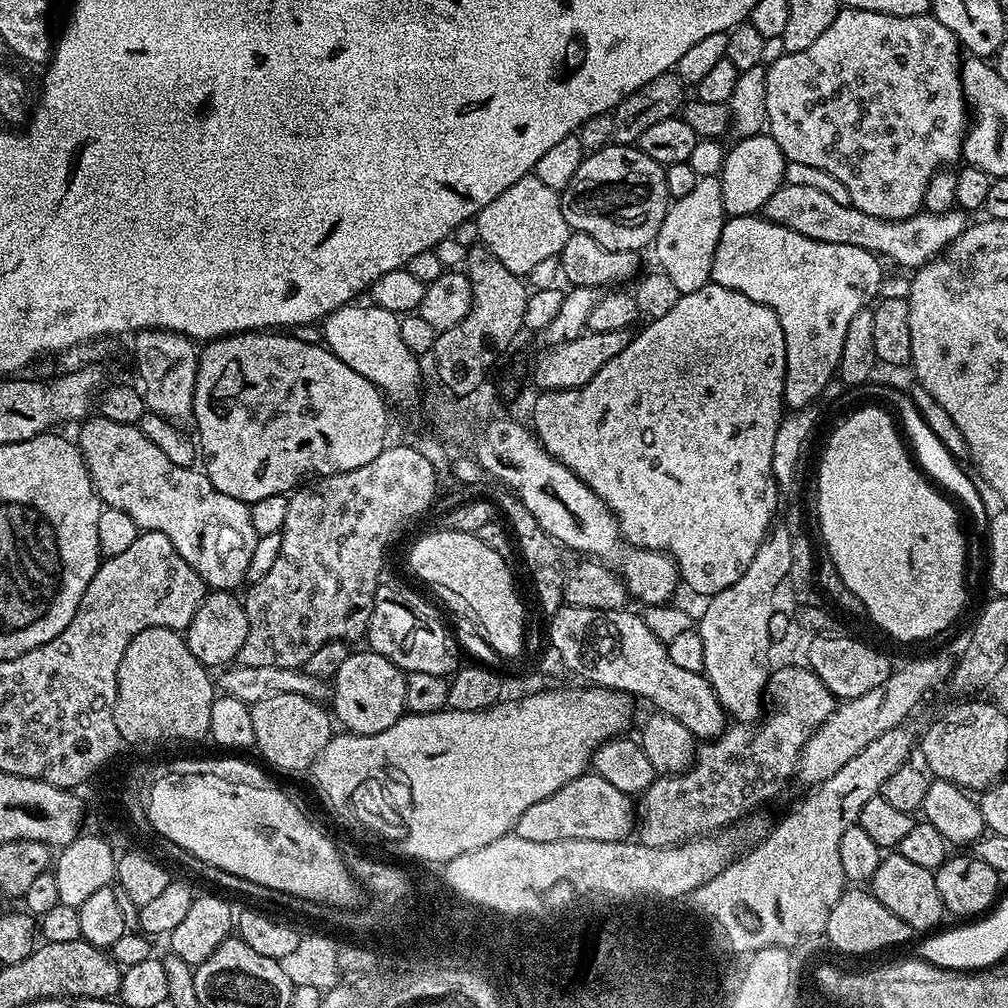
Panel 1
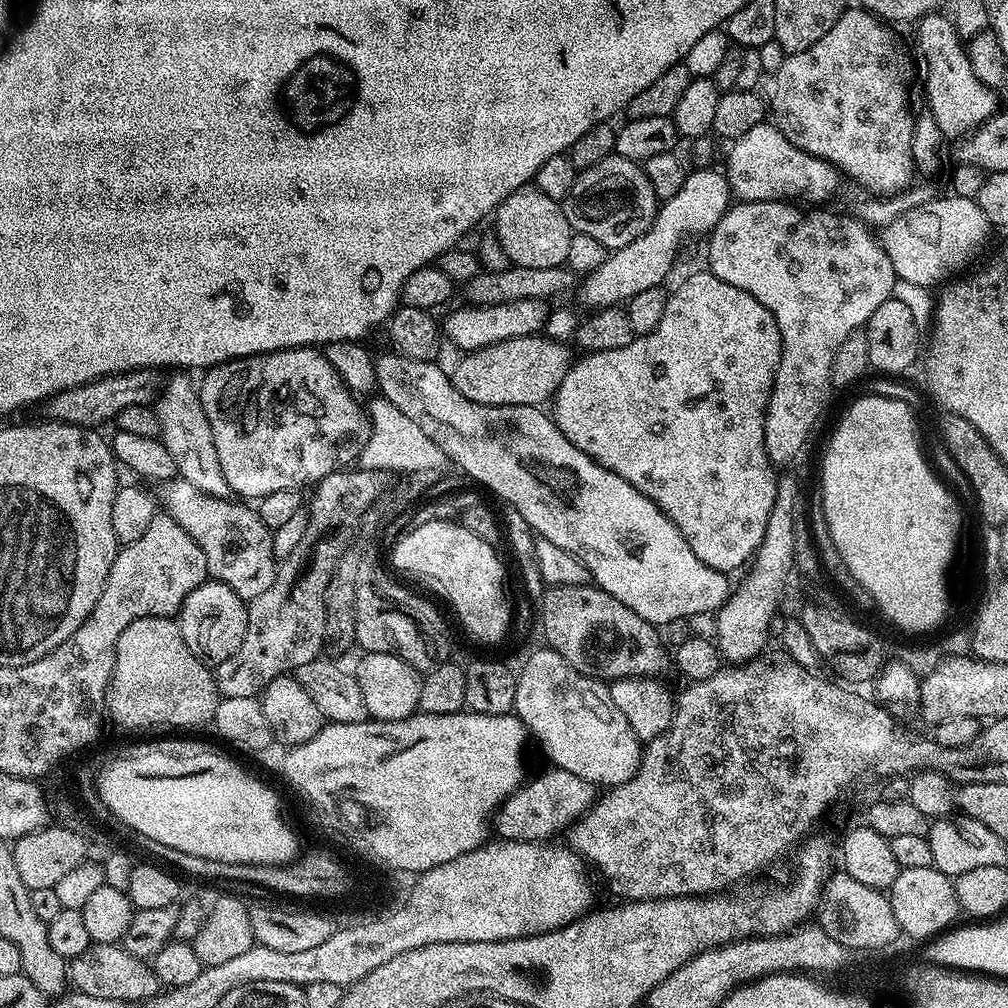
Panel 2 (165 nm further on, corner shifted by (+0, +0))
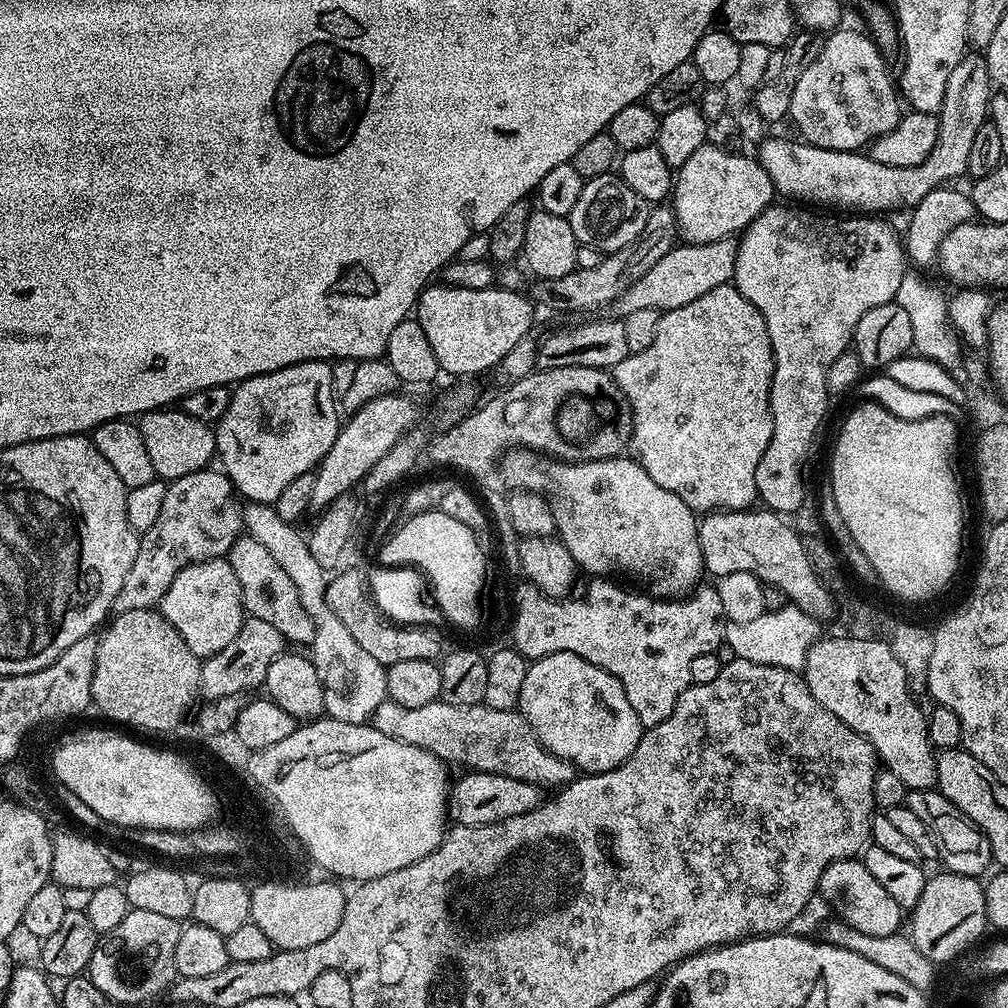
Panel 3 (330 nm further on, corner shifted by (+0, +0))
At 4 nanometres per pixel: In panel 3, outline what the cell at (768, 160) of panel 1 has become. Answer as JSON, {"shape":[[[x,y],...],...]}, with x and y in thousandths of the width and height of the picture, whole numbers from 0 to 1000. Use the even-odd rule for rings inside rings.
{"shape":[[[972,52],[958,54],[953,55],[946,68],[942,69],[935,105],[929,115],[932,121],[931,137],[918,161],[910,166],[877,165],[855,151],[819,149],[796,139],[788,141],[764,135],[755,140],[752,158],[764,173],[771,191],[775,195],[786,194],[792,197],[789,199],[798,202],[815,200],[825,205],[822,207],[833,210],[871,212],[873,208],[893,203],[906,206],[927,188],[947,180],[944,178],[952,174],[955,176],[960,169],[963,142],[979,122],[982,113],[980,103],[986,94],[979,57]]]}

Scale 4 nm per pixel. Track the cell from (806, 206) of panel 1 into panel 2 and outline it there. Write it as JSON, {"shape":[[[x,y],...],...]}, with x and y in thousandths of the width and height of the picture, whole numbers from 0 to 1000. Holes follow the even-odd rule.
{"shape":[[[947,192],[939,193],[930,193],[928,198],[911,204],[907,208],[901,208],[895,216],[889,216],[887,220],[875,227],[875,241],[879,254],[883,256],[883,264],[887,264],[890,278],[907,280],[908,283],[922,288],[932,287],[945,276],[951,275],[957,268],[963,267],[965,265],[963,262],[971,256],[972,249],[979,244],[980,233],[985,233],[986,227],[978,216],[978,212],[974,212],[967,197],[954,196]]]}

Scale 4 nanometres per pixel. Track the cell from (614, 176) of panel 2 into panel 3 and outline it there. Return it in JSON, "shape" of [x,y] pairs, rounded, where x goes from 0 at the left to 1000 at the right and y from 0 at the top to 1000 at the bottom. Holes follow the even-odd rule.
{"shape":[[[602,173],[584,178],[580,182],[577,192],[573,192],[573,201],[569,203],[569,208],[563,216],[569,228],[572,243],[589,244],[594,250],[602,252],[617,248],[617,244],[625,244],[625,240],[629,240],[633,232],[637,232],[644,209],[644,202],[633,196],[633,192],[629,192],[629,188],[625,188],[625,185],[621,185],[621,181],[615,178],[614,174]]]}

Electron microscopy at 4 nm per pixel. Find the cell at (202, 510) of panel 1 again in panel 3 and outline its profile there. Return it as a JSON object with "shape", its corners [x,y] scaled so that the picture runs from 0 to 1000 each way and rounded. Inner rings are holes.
{"shape":[[[242,530],[232,538],[224,555],[232,569],[236,569],[236,577],[242,582],[240,593],[243,608],[252,613],[260,613],[260,617],[268,617],[268,621],[272,621],[287,640],[309,640],[312,633],[312,617],[308,617],[308,609],[304,609],[296,593],[296,585],[292,583],[292,577],[288,577],[284,565],[280,565],[280,562],[272,558],[271,552],[264,547],[264,542],[260,542],[260,538],[256,538],[250,532]]]}

